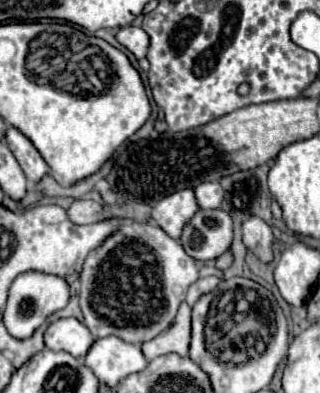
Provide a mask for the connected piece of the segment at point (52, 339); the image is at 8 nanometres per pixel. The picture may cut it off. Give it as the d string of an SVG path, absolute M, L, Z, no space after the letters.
M66 317L48 325L44 333L44 343L52 351L68 351L74 357L84 357L94 343L94 337L82 321Z

